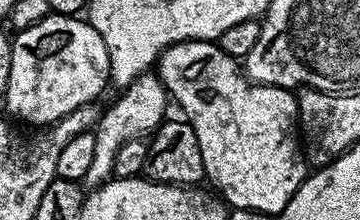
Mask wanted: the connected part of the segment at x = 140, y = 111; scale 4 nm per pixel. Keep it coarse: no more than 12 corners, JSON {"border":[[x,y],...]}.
{"border":[[153,71],[121,89],[94,127],[95,157],[82,181],[111,179],[116,150],[149,137],[168,116]]}

